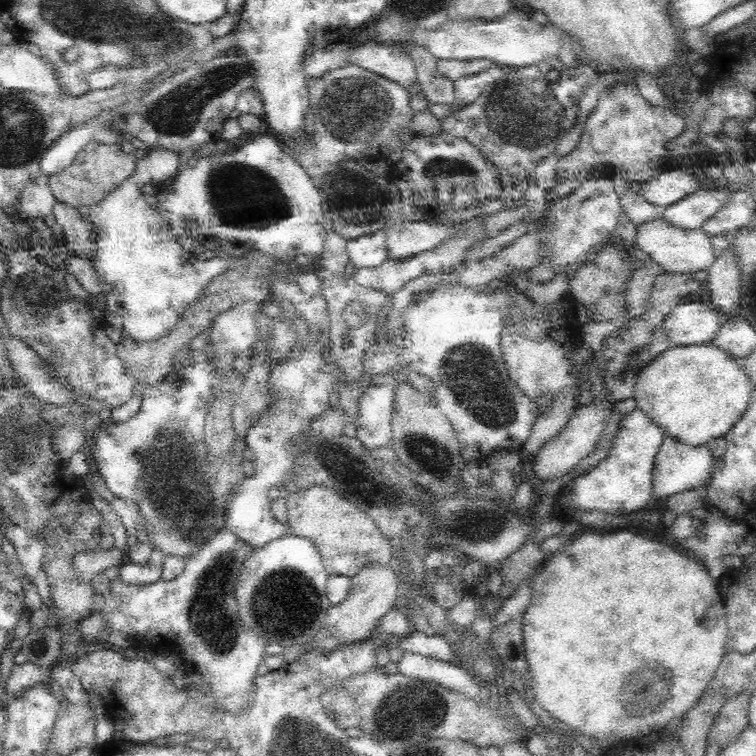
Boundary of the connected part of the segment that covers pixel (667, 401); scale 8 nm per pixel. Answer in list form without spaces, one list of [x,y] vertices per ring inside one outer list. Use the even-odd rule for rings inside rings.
[[[676,345],[640,370],[633,397],[635,408],[645,412],[667,437],[689,446],[703,446],[729,433],[749,405],[753,389],[742,362],[717,346]]]

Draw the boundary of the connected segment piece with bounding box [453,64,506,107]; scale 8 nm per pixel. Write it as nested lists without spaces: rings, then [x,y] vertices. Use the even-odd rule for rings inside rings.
[[[494,64],[476,75],[464,75],[453,81],[456,103],[464,105],[464,107],[473,105],[480,97],[484,87],[499,79],[505,73],[505,69],[502,65]]]

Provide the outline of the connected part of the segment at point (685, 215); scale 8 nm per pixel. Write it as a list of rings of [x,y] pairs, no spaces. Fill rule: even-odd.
[[[728,186],[697,188],[678,202],[665,207],[664,219],[682,229],[701,228],[703,222],[730,202],[733,190]]]

